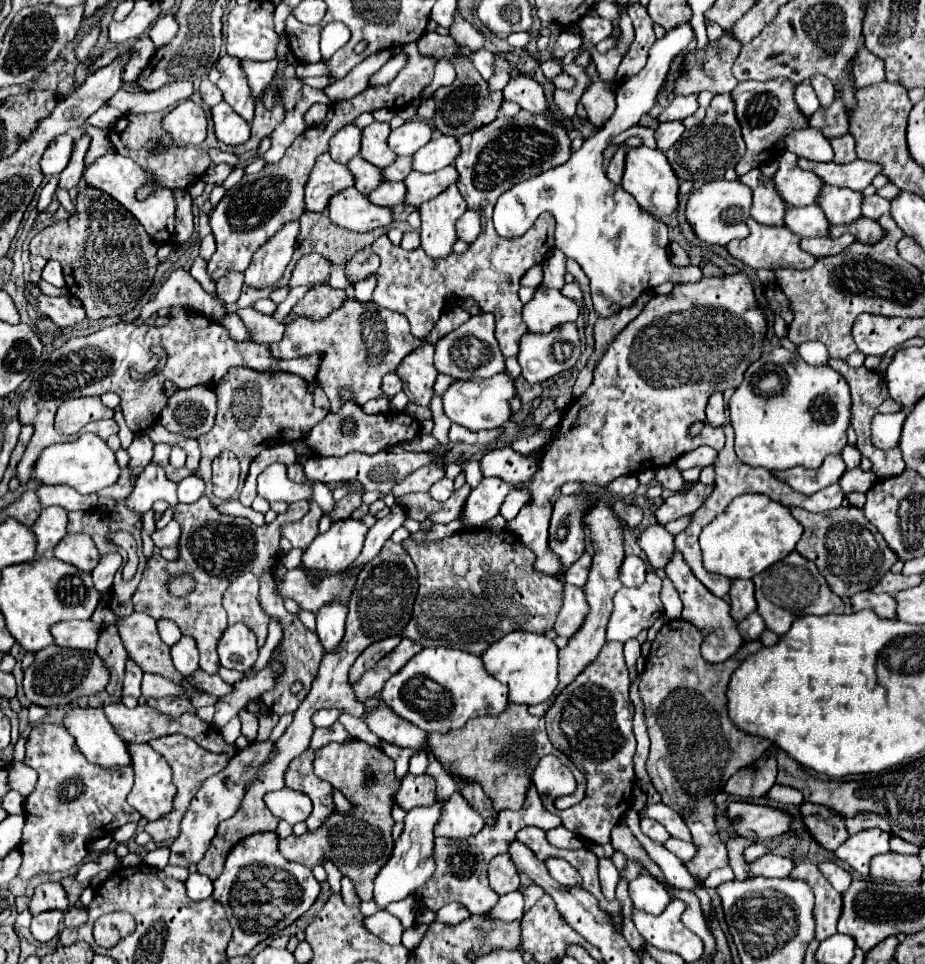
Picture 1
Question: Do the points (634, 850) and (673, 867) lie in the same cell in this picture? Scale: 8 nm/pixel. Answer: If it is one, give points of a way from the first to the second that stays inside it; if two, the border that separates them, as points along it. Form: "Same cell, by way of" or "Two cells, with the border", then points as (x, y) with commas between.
Two cells, with the border (622, 820), (628, 824), (634, 836), (636, 836), (641, 846), (649, 855), (649, 858), (661, 868), (668, 885)

